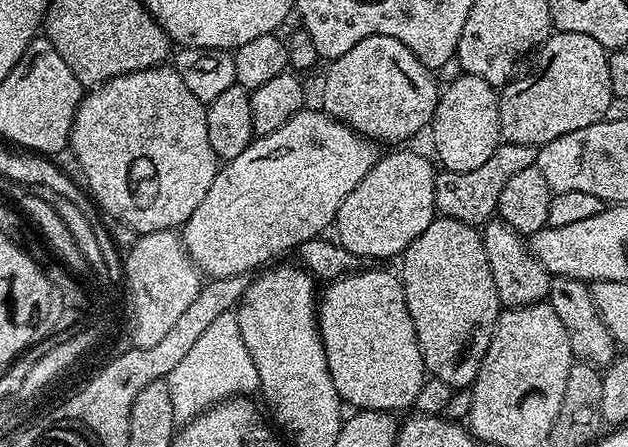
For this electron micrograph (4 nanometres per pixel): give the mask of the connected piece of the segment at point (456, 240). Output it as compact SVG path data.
M436 217L429 229L425 229L425 233L402 252L402 259L403 292L409 305L409 317L413 317L424 368L452 389L470 388L481 369L481 361L485 361L501 310L497 285L493 285L493 269L489 269L489 257L485 257L482 234L468 223Z

